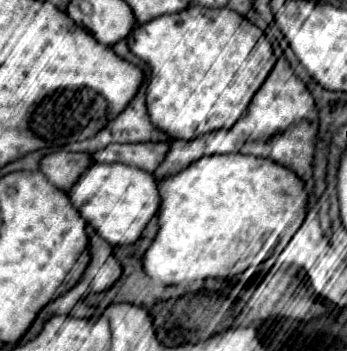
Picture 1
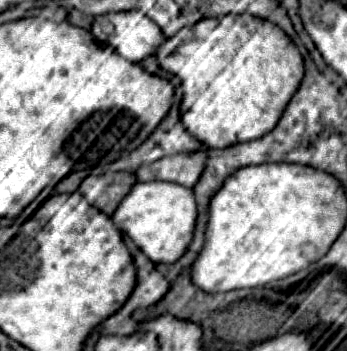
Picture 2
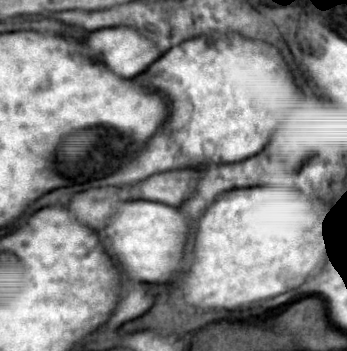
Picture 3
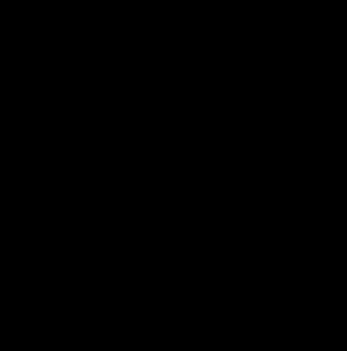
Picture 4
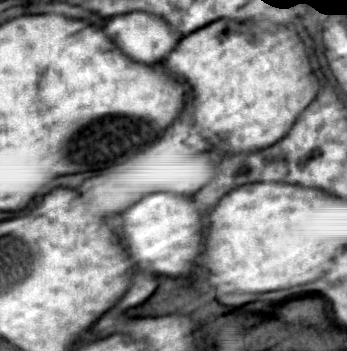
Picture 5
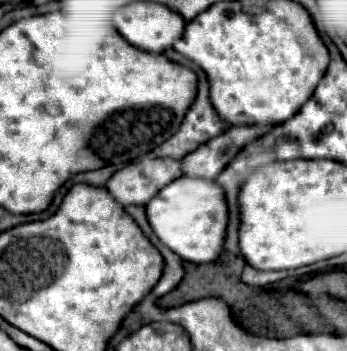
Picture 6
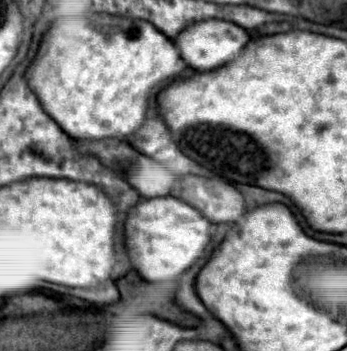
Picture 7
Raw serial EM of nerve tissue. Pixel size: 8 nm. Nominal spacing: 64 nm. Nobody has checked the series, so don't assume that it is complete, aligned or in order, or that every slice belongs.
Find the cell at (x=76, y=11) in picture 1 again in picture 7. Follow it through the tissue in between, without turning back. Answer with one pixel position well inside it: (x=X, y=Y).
(x=207, y=43)

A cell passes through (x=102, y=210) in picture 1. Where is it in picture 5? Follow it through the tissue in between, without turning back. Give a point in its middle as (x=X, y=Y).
(x=165, y=230)

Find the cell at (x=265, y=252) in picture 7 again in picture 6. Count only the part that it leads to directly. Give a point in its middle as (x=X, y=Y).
(x=112, y=266)

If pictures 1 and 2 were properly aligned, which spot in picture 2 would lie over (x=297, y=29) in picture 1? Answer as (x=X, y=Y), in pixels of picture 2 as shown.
(x=318, y=35)

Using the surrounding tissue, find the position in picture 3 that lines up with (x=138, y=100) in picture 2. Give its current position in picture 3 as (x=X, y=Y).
(x=124, y=118)

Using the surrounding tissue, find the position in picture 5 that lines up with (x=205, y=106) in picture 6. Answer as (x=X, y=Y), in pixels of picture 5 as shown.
(x=196, y=120)

